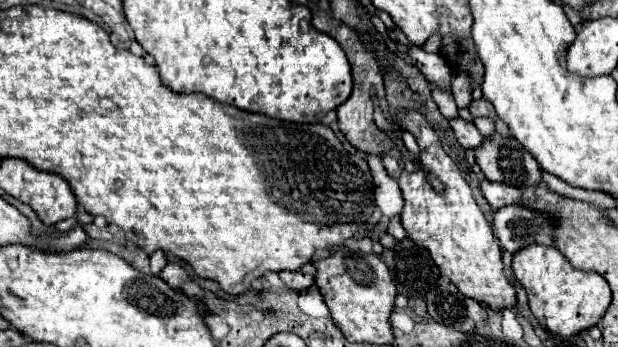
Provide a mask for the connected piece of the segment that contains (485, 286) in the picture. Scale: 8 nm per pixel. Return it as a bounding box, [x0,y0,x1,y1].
[382,110,516,310]

